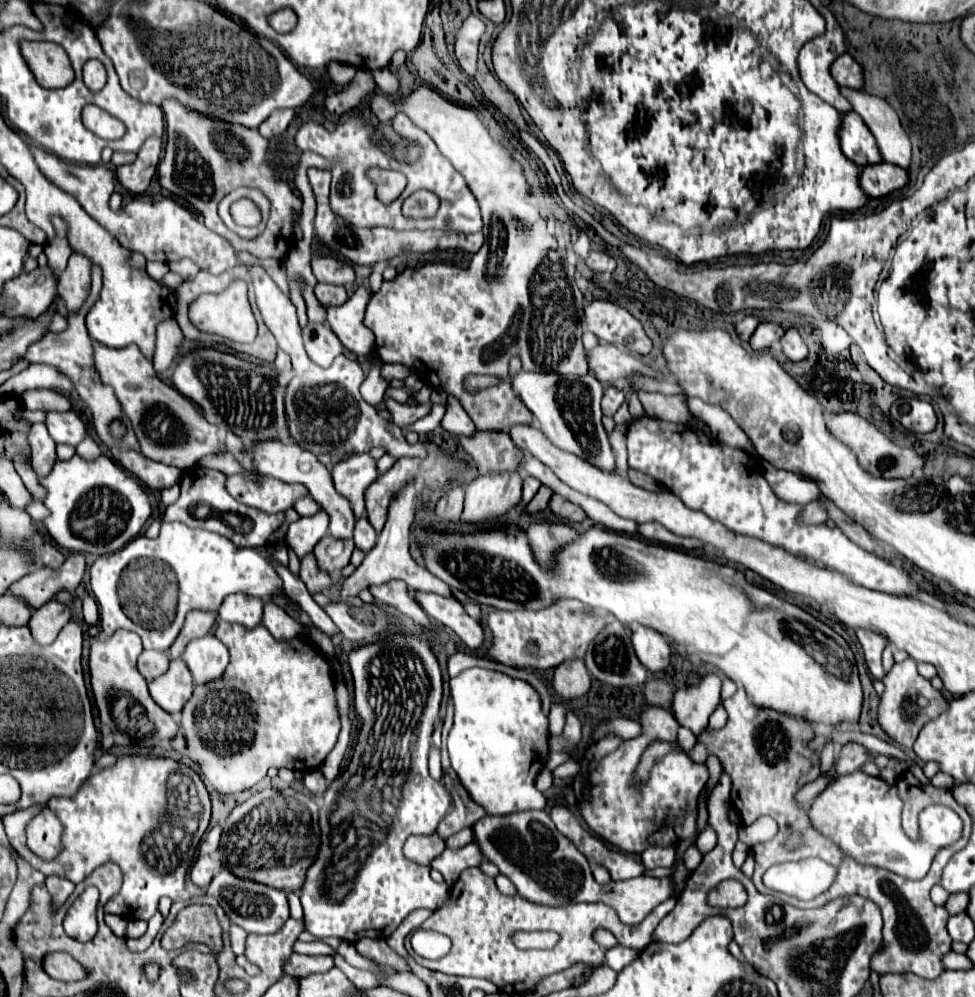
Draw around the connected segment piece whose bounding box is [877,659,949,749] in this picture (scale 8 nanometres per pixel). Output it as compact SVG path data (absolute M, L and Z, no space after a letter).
M905 659L903 663L895 663L893 669L883 677L883 685L885 685L885 691L879 701L877 721L889 739L911 749L919 731L925 727L925 723L939 717L947 709L949 701L941 695L941 691L933 689L931 683L917 673L915 659Z

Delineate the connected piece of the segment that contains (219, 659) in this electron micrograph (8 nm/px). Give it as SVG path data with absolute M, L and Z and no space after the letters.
M209 633L203 639L191 641L181 659L189 667L195 685L207 685L223 675L229 663L229 653L227 647L213 633Z

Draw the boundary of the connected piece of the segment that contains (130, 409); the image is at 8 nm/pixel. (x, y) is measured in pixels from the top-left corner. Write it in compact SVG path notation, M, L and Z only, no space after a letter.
M93 343L93 351L101 381L115 389L123 411L131 419L145 457L179 469L189 469L197 465L201 457L225 451L225 445L217 437L217 427L207 423L201 413L195 411L195 405L187 397L179 395L177 389L159 381L153 371L153 363L139 353L137 345L129 345L127 349L107 349L105 345Z

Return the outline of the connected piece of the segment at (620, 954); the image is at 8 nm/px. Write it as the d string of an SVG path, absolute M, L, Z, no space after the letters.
M615 945L611 947L607 953L605 953L605 963L613 969L613 971L621 971L625 965L629 965L639 953L633 951L633 949L627 949L627 947L621 947L621 945Z

